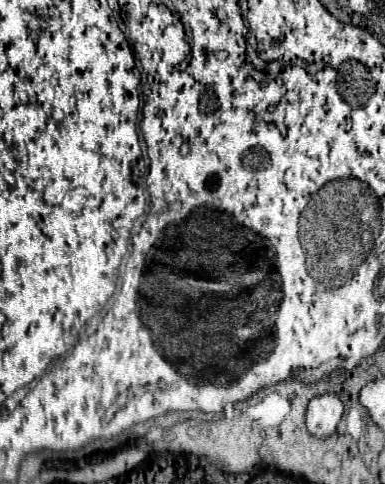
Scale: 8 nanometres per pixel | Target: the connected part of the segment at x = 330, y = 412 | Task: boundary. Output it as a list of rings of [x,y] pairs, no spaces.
[[[321,395],[311,399],[307,407],[309,433],[319,439],[331,437],[341,421],[343,411],[345,411],[345,405],[337,395]]]

